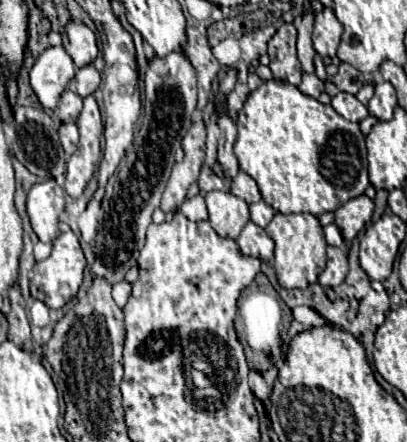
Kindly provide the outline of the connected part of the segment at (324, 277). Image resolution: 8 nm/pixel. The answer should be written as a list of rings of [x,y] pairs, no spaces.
[[[330,247],[328,249],[328,265],[326,269],[320,273],[318,277],[318,283],[324,285],[324,287],[336,287],[344,281],[348,273],[348,257],[342,249],[336,249],[336,247]]]

